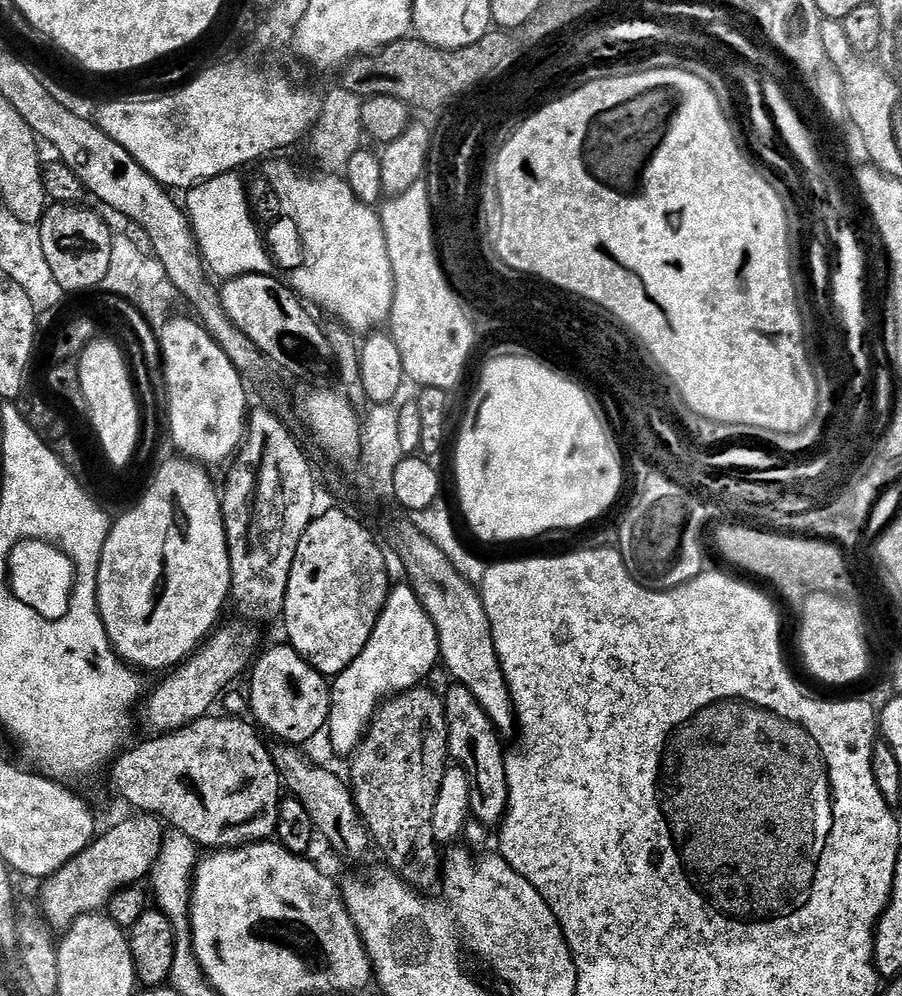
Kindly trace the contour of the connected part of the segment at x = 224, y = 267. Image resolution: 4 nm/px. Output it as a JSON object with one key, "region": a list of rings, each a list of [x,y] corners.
{"region":[[[235,171],[208,180],[186,192],[186,215],[196,236],[196,244],[207,271],[213,277],[254,276],[273,271],[269,249],[262,239],[262,232],[256,229],[252,216],[248,213],[248,196],[244,184]]]}

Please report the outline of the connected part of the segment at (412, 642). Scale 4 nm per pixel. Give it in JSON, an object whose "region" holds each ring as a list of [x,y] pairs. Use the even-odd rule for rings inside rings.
{"region":[[[410,586],[393,587],[382,614],[370,634],[370,642],[334,677],[330,684],[332,705],[328,711],[330,742],[337,757],[351,757],[360,747],[381,704],[423,685],[440,660],[440,643],[436,627],[426,614],[420,599]]]}

